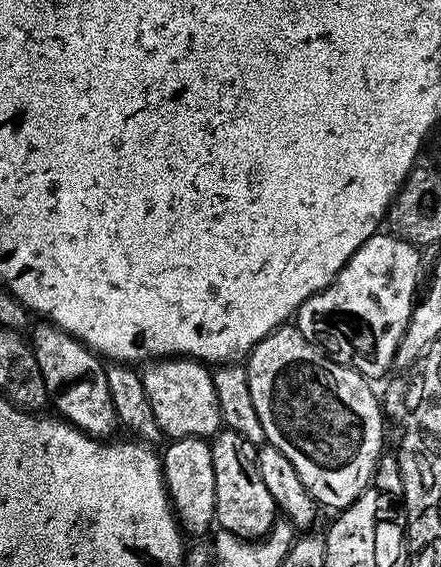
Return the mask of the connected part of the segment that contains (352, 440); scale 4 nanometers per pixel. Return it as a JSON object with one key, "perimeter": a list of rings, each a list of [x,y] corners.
{"perimeter":[[[294,324],[278,326],[269,336],[262,338],[251,349],[250,354],[247,355],[245,367],[248,374],[249,390],[252,392],[253,405],[257,410],[257,417],[264,429],[266,441],[276,446],[289,458],[290,463],[293,464],[293,468],[296,469],[297,476],[300,477],[301,484],[305,486],[320,507],[332,506],[332,511],[335,512],[346,510],[349,504],[356,502],[366,492],[367,487],[372,485],[379,459],[385,450],[385,447],[383,447],[385,411],[377,394],[375,398],[374,392],[371,391],[372,383],[364,378],[362,374],[358,374],[353,368],[342,366],[341,364],[337,364],[332,358],[328,358],[322,349],[316,348],[309,340],[305,340],[305,336],[301,336],[298,326]]]}

